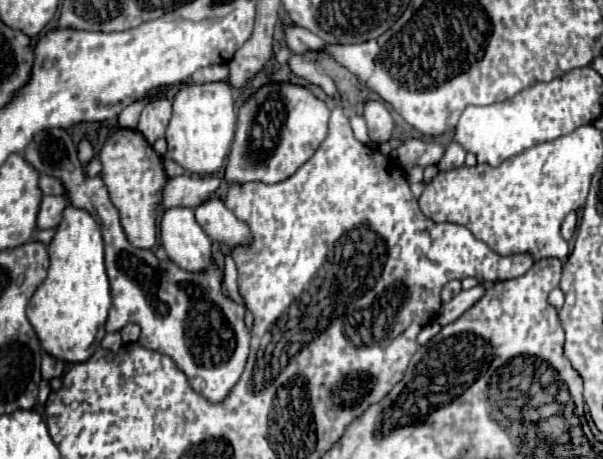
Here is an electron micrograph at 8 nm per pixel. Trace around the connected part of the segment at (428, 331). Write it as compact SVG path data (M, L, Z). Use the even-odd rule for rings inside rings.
M432 322L432 324L424 326L424 328L422 328L422 332L418 334L418 344L426 344L432 336L436 336L436 334L440 332L440 328L442 328L442 326L440 326L438 322Z

